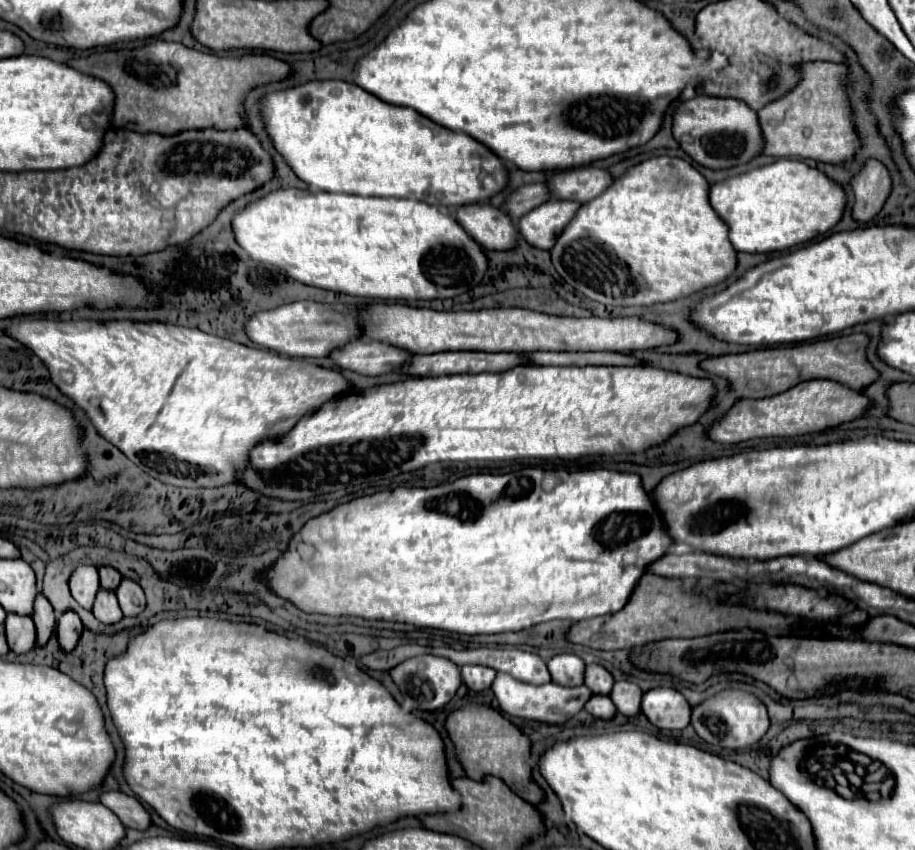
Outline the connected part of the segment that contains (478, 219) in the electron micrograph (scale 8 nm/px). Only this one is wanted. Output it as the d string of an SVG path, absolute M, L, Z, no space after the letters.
M492 204L460 206L458 222L486 250L512 250L518 244L516 224L502 208Z

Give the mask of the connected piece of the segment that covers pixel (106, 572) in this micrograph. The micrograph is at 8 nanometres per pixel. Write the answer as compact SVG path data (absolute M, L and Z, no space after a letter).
M108 566L98 568L98 572L100 572L100 586L102 586L104 590L116 590L116 586L118 586L120 580L122 580L120 572L114 570L114 568L108 568Z

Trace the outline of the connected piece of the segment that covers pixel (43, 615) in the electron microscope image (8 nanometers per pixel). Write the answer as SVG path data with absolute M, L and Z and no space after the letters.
M40 594L36 598L36 606L34 606L34 624L36 624L36 634L38 634L38 646L42 646L42 642L46 642L46 638L50 638L50 634L54 634L56 630L56 616L54 610L50 606L50 602Z

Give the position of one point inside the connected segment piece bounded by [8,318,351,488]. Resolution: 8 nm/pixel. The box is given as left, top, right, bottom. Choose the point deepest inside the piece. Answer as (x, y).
(220, 398)

